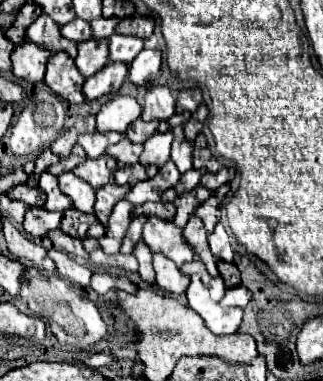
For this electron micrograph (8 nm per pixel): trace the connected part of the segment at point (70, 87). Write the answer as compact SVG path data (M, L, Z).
M67 52L51 54L51 58L47 62L45 82L55 94L63 96L67 102L71 102L71 104L85 102L85 94L81 92L81 84L85 82L85 78L81 76L73 58Z

